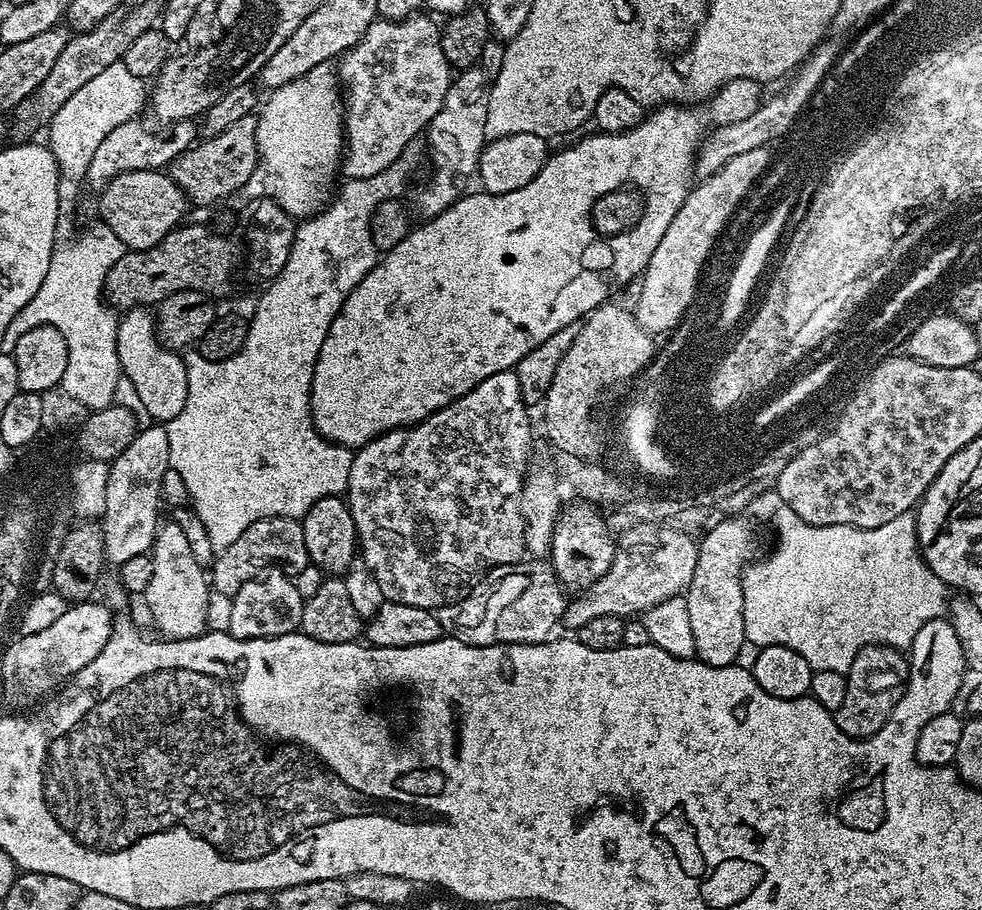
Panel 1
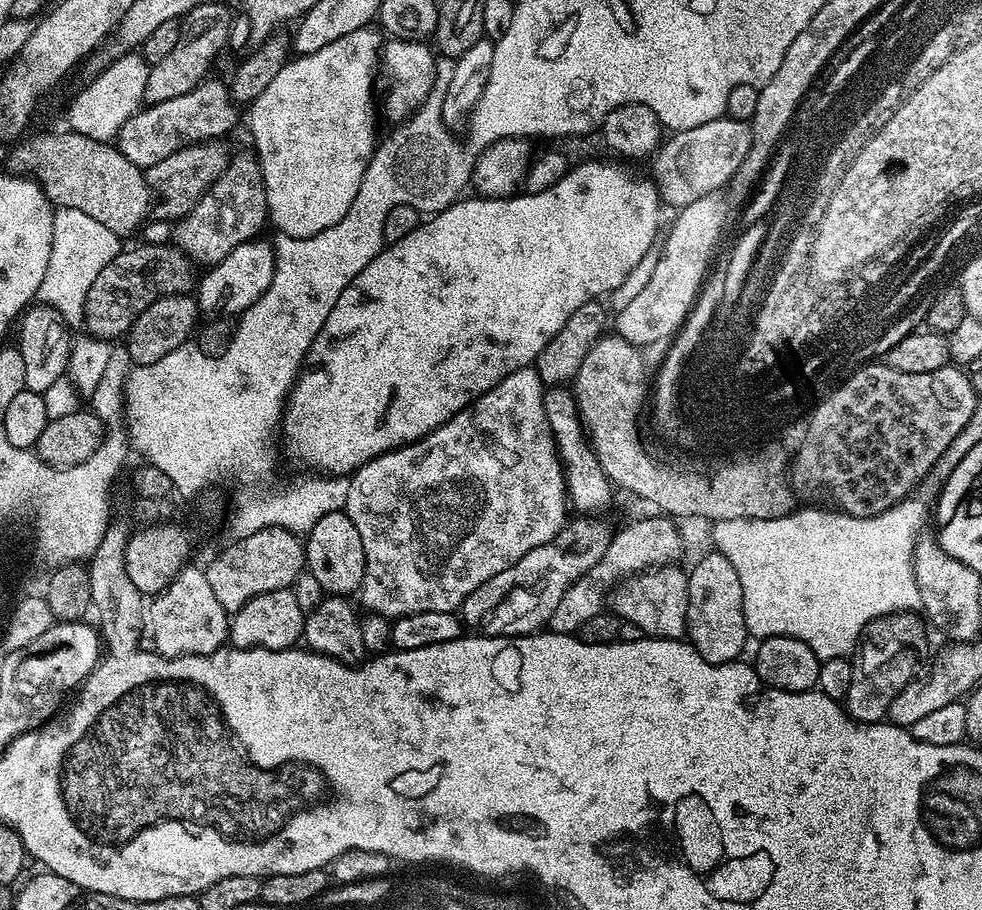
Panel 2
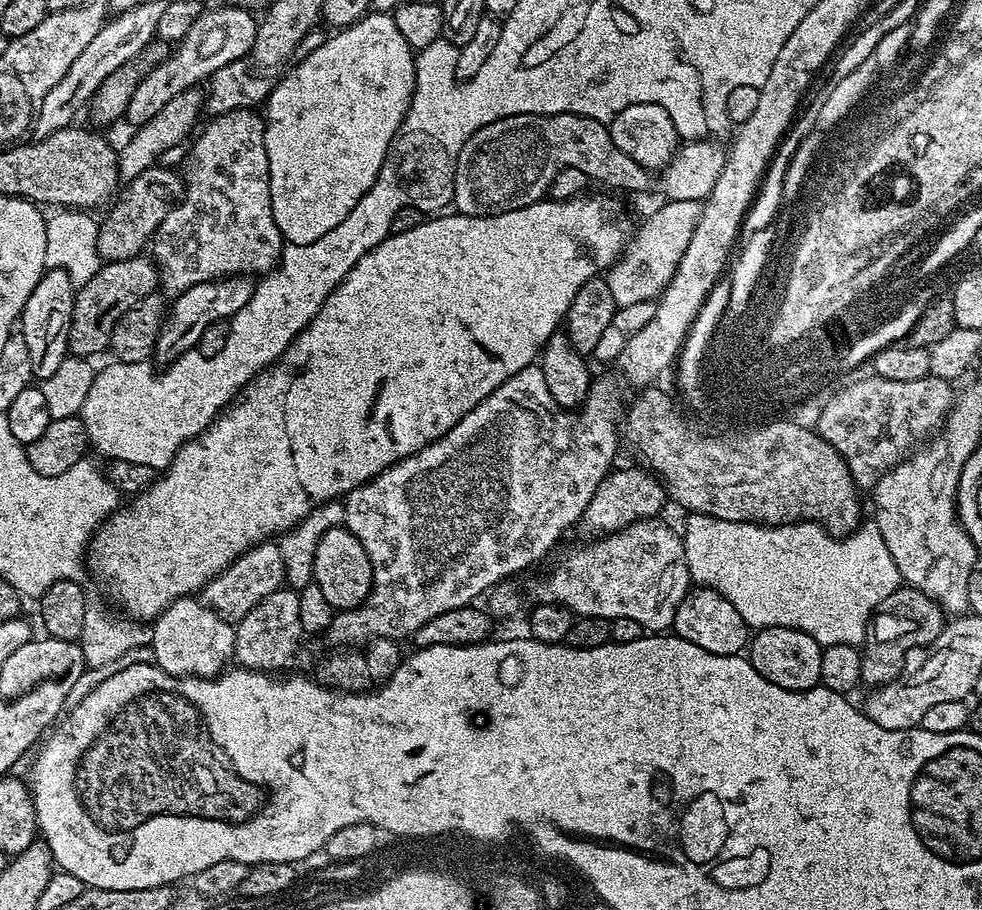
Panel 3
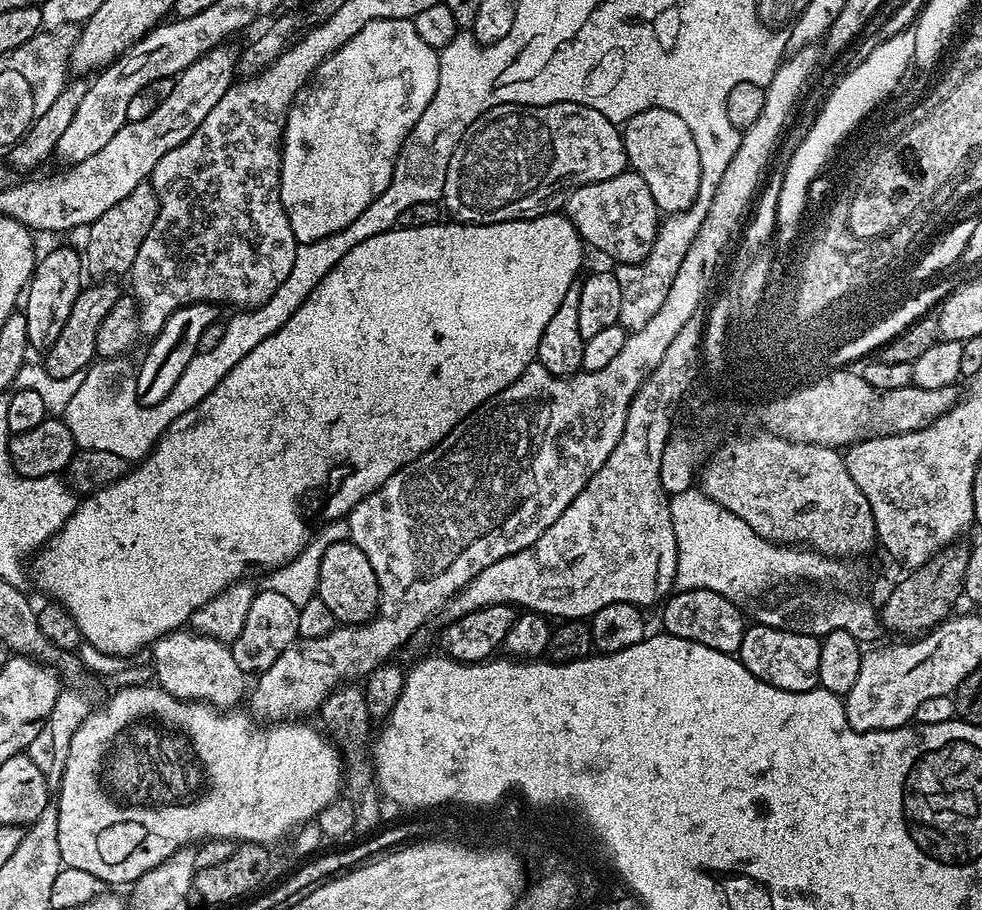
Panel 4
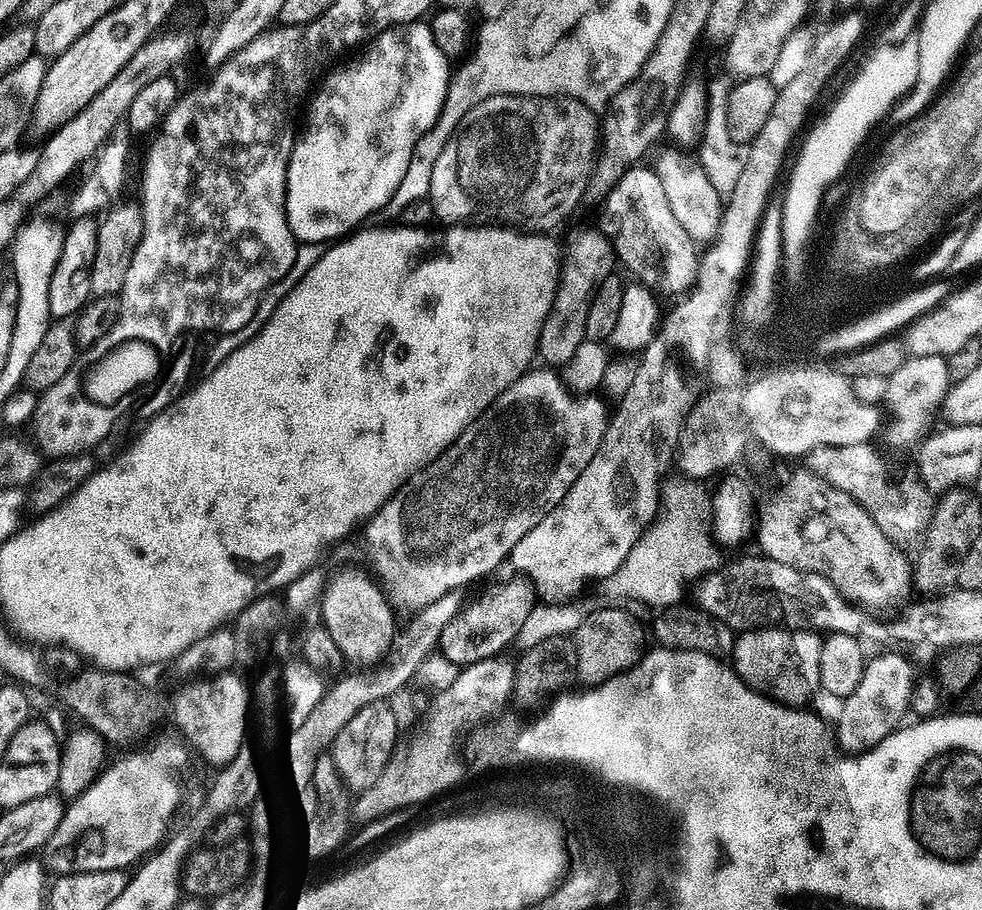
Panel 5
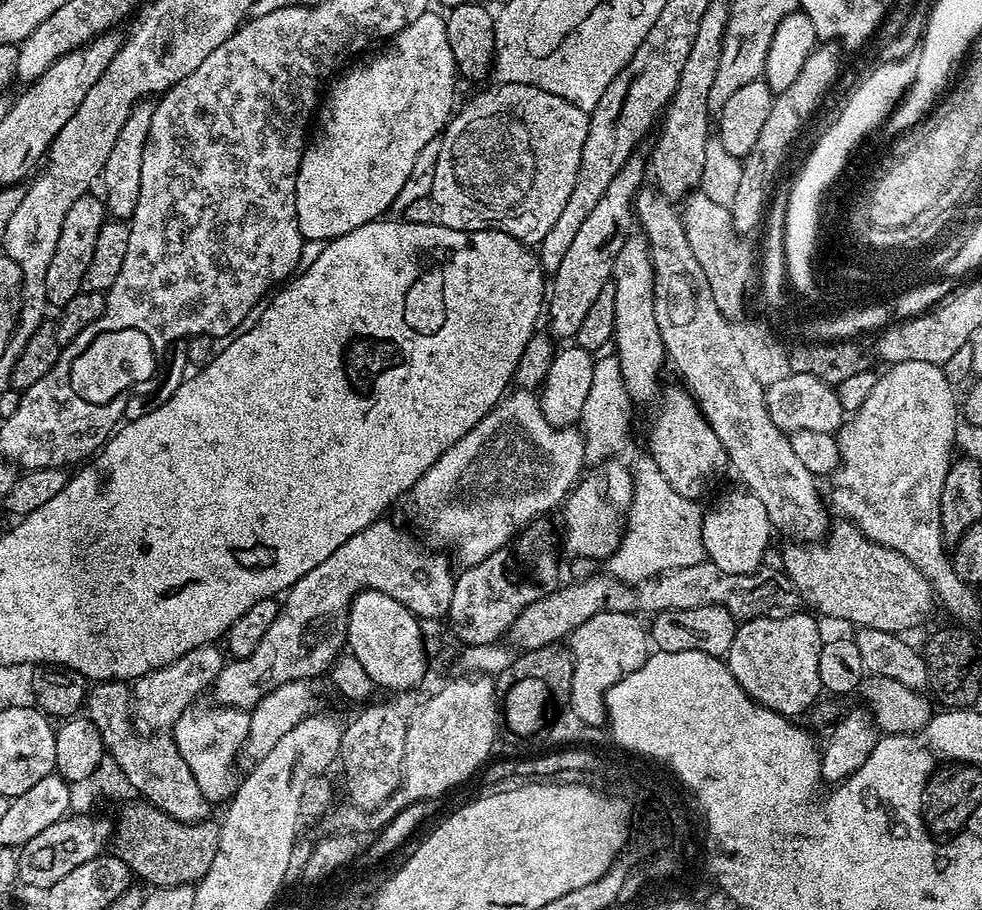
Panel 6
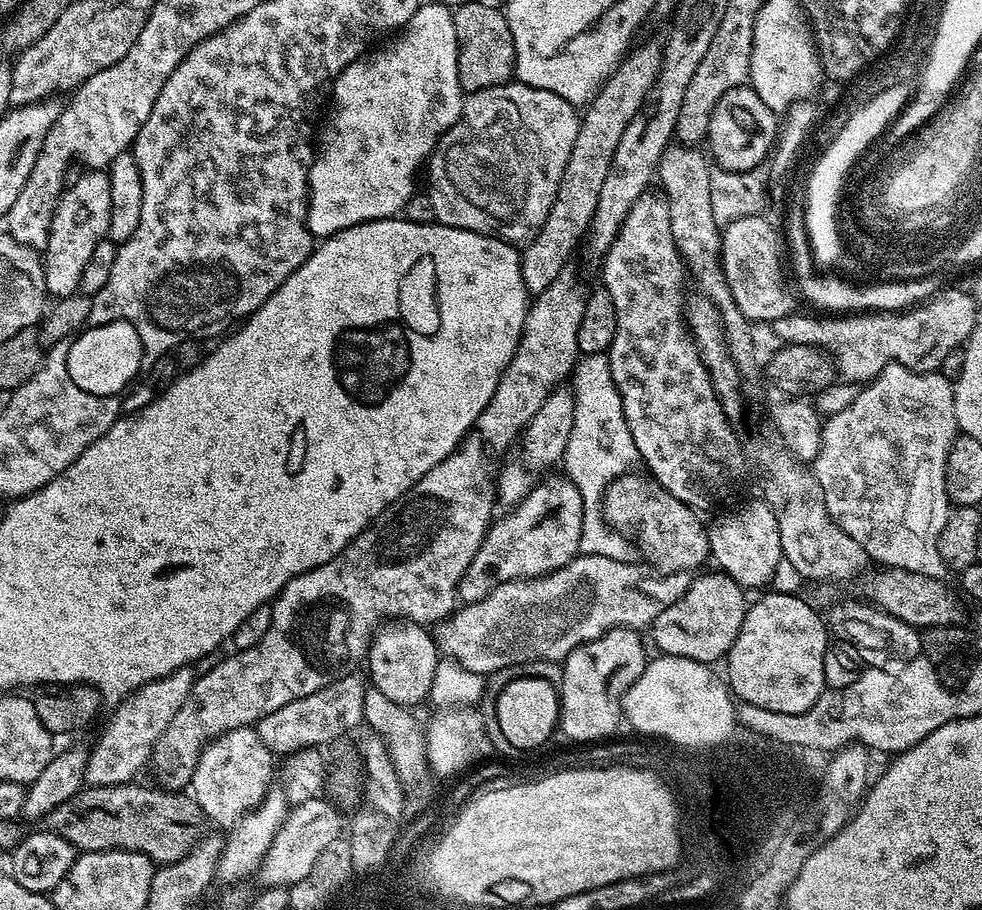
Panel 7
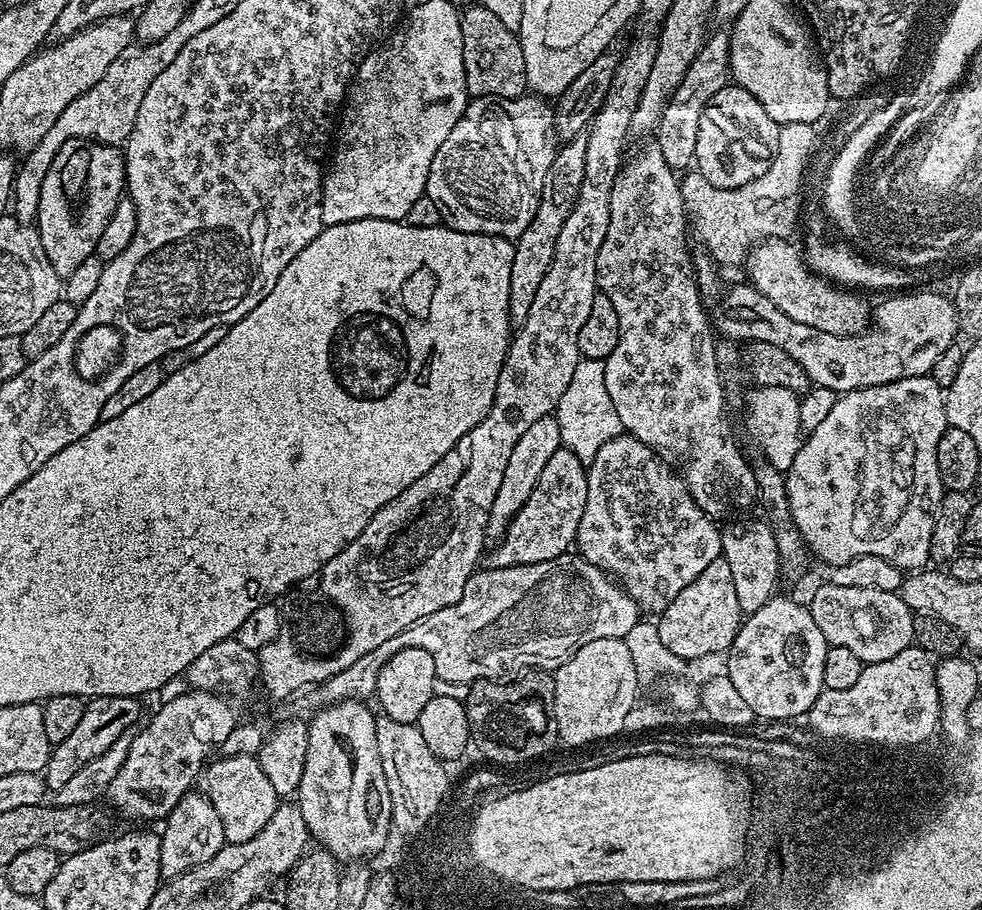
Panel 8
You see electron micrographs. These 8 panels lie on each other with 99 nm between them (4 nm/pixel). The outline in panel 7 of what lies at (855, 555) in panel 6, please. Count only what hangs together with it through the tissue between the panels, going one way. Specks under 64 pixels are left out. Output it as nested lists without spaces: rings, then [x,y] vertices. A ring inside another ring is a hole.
[[[881,567],[880,573],[872,580],[868,588],[867,599],[882,611],[889,612],[894,618],[901,619],[916,629],[923,630],[942,626],[959,625],[964,612],[956,601],[956,596],[944,585],[943,579],[935,580],[926,574],[914,574],[901,568]]]

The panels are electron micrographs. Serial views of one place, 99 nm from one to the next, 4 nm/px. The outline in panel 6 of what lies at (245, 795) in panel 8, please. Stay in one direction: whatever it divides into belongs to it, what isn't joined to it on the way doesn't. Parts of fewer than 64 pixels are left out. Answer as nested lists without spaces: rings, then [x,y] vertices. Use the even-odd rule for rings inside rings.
[[[193,706],[185,710],[176,720],[170,735],[176,741],[186,766],[194,774],[198,788],[210,802],[227,801],[238,787],[236,776],[236,756],[241,755],[250,730],[251,715],[242,708],[215,706],[216,708],[199,708]]]

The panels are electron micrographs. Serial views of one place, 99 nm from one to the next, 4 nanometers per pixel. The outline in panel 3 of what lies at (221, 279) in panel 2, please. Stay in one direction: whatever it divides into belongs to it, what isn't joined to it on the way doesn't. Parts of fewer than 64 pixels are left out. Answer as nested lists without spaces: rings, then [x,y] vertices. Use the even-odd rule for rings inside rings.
[[[244,274],[225,276],[222,280],[211,280],[198,286],[190,286],[186,291],[179,293],[173,299],[176,300],[173,304],[171,301],[170,313],[164,321],[164,329],[160,331],[154,353],[155,359],[171,362],[177,356],[193,351],[210,324],[227,321],[234,314],[238,314],[238,310],[242,310],[242,306],[246,306],[246,302],[250,302],[252,297],[254,284],[248,280],[251,279]]]

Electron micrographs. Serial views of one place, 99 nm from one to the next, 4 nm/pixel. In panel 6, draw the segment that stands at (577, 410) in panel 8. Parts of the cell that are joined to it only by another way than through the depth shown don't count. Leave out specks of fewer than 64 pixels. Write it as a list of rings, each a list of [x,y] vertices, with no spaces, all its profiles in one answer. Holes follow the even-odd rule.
[[[615,354],[604,355],[601,355],[593,366],[590,392],[578,421],[584,438],[584,459],[588,462],[604,462],[615,457],[618,454],[615,452],[622,451],[628,444],[628,427],[632,424],[634,401],[629,396],[626,382],[622,378],[620,359]],[[643,454],[634,464],[634,483],[638,499],[628,511],[624,537],[612,555],[607,557],[607,575],[633,586],[654,580],[663,572],[703,564],[706,560],[702,528],[705,513],[699,503],[670,486],[670,482],[658,470],[651,455]]]

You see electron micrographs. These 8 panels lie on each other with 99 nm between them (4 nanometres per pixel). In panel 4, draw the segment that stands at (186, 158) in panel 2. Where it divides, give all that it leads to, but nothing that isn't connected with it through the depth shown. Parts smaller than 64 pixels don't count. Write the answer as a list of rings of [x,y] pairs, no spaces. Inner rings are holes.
[[[145,182],[134,186],[122,202],[110,206],[102,218],[88,225],[86,235],[88,241],[82,247],[82,259],[87,275],[92,278],[120,278],[120,275],[131,273],[134,258],[138,258],[138,249],[146,242],[146,234],[150,234],[150,226],[154,226],[154,218],[158,218],[160,199],[151,183]]]

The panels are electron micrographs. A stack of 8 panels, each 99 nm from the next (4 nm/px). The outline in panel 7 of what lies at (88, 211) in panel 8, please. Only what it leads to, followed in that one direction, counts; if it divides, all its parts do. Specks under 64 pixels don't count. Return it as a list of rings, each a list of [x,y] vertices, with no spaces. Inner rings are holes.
[[[84,170],[76,181],[69,183],[56,203],[50,234],[42,249],[44,290],[49,297],[75,296],[80,291],[82,270],[94,254],[94,246],[108,235],[110,226],[110,182],[107,171]]]

